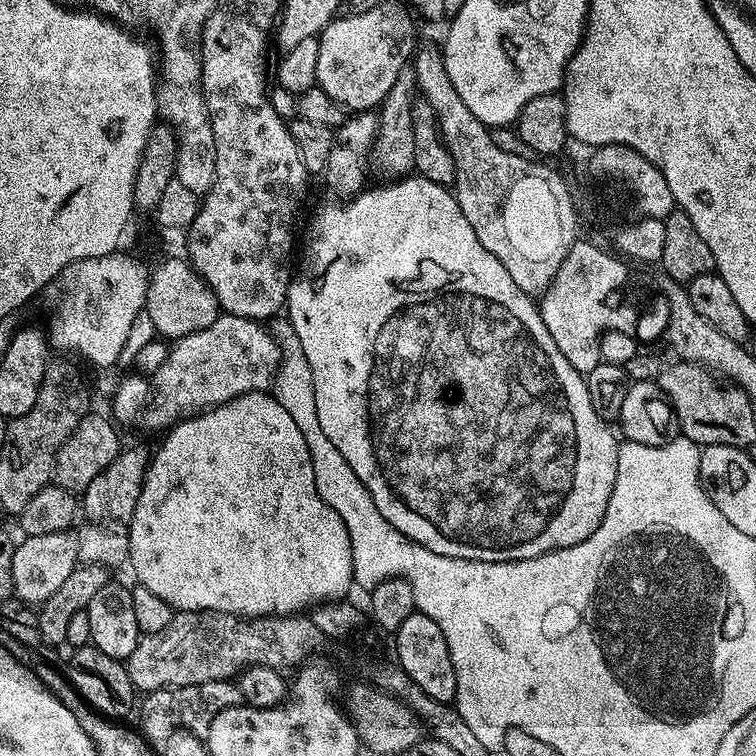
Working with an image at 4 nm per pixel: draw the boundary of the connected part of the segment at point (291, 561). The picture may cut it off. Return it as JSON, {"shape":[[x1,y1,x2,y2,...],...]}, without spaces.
{"shape":[[243,392,240,396,235,396,233,400,227,400,224,404,217,404,211,410,205,410,187,420,181,420,167,429,164,445,157,452,151,453,148,461,148,472,144,475,144,485,142,486,142,494,138,494,138,506,134,506,134,514,131,520,127,521,126,531,128,533,128,559,130,568,136,571,136,584,146,586,146,590,153,591,158,594,158,598,162,598,164,602,170,605,176,612,201,612,202,610,214,610,215,612,225,612,226,614,234,614,245,618,267,618,269,616,290,616,293,614,303,613,305,610,311,609,313,606,319,605,321,602,336,602,348,592,348,587,353,587,352,578,352,551,350,550,350,534,346,534,346,522,342,522,342,518,338,518,338,514,334,514,334,510,330,506,326,506,326,502,322,502,322,498,318,494,318,490,314,486,314,466,310,462,310,450,306,450,306,438,302,438,302,430,298,430,294,418,290,418,290,414,286,414,286,410,282,410,282,406,278,406,276,397,268,392]]}

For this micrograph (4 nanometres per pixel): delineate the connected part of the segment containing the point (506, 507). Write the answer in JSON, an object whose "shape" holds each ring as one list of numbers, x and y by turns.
{"shape":[[417,174,405,175,395,182,397,184,388,184,385,188,369,187,343,202,336,202,340,204,326,205,313,218,312,225,308,228,308,236,312,241,309,242,308,249,304,252,300,273,297,276,295,273,288,282,286,319,294,326,294,334,298,334,298,342,302,342,302,354,306,354,306,362,310,362,310,370,314,370,314,406,318,406,318,426,322,426,322,434,326,434,326,438,330,438,330,442,334,442,334,446,338,446,338,454,342,454,342,458,346,458,350,470,354,470,354,474,358,474,362,486,366,486,366,490,370,490,370,494,374,498,374,506,378,506,378,514,382,514,382,518,386,518,386,522,390,522,390,526,394,526,394,530,398,530,403,536,422,545,426,550,434,550,434,554,497,564,511,560,538,558,547,552,574,546,578,542,590,538,590,534,594,534,594,530,602,522,602,518,606,514,606,506,610,502,610,494,614,490,615,471,618,470,617,433,615,431,612,433,608,429,611,428,609,421,598,418,594,405,590,402,587,379,578,370,574,370,574,366,570,366,570,362,566,362,562,350,558,350,558,346,554,346,554,338,550,334,550,330,546,330,540,317,540,309,534,303,533,297,518,286,514,286,514,278,510,278,510,274,506,274,506,266,502,266,502,262,498,262,498,258,494,258,494,254,490,254,490,250,486,250,486,246,482,246,482,242,478,242,478,234,474,234,474,226,470,226,470,222,466,222,466,214,462,214,455,195,445,185,435,184]]}

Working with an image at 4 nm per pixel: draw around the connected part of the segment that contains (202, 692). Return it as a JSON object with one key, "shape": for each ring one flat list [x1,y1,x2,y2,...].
{"shape":[[232,680,202,682,181,688,159,688,143,697,144,713,140,716,141,722,144,723,143,735,152,742,166,741,181,730,193,732,201,738,207,737,210,722,214,722,214,718,218,718,222,710,237,707,241,700,240,685]]}

